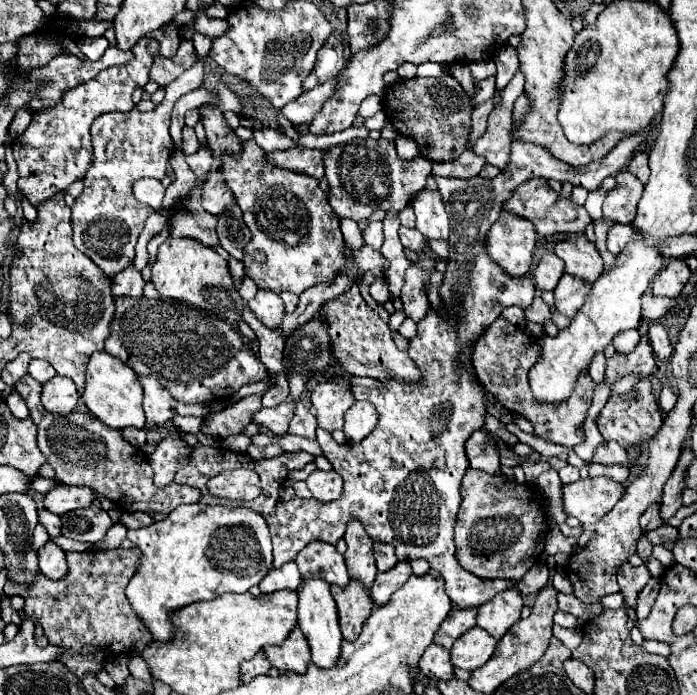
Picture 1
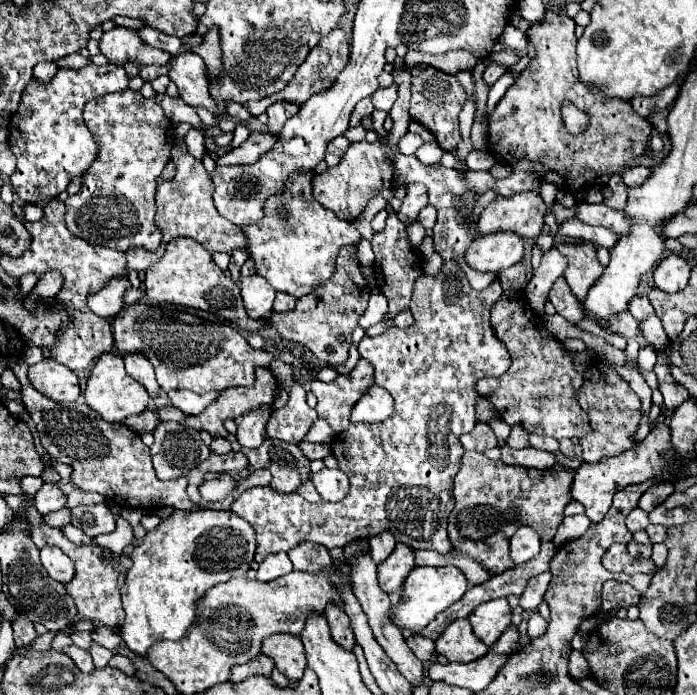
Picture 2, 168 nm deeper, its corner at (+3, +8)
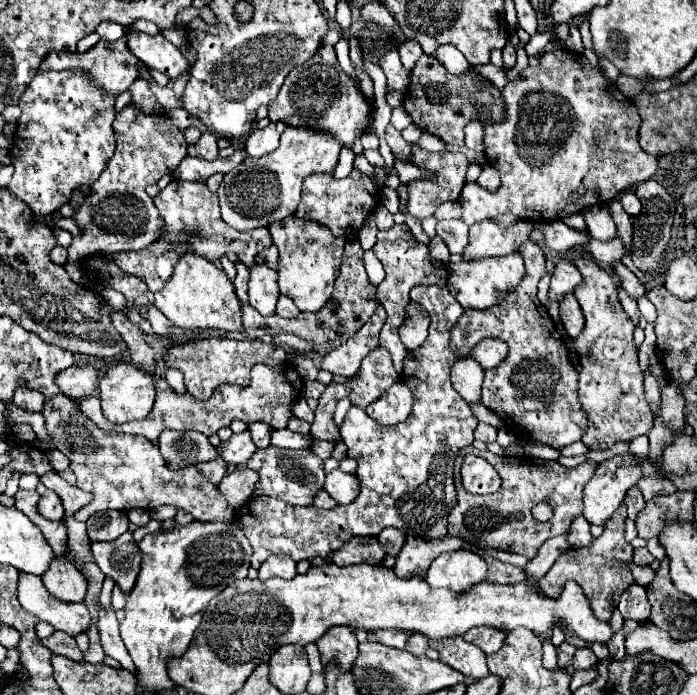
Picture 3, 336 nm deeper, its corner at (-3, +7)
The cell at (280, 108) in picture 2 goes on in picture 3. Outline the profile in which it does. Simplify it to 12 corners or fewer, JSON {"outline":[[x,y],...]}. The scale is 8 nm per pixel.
{"outline":[[283,122],[253,130],[245,142],[249,156],[259,158],[279,148]]}

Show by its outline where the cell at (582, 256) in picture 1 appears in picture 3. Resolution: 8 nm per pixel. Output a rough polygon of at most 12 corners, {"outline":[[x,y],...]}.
{"outline":[[587,256],[573,294],[585,328],[581,442],[607,450],[647,434],[653,412],[635,326],[613,276]]}

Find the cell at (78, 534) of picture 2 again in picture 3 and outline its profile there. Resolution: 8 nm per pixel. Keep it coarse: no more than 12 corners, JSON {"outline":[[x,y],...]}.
{"outline":[[131,532],[93,542],[105,576],[131,592],[141,552]]}

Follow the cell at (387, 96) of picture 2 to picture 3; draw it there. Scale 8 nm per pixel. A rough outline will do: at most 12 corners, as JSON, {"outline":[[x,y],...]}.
{"outline":[[403,106],[393,110],[393,126],[403,130],[411,124],[411,116]]}

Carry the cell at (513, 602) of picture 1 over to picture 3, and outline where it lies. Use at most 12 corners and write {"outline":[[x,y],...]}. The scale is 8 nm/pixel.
{"outline":[[487,626],[471,628],[465,640],[493,654],[505,642],[507,632]]}

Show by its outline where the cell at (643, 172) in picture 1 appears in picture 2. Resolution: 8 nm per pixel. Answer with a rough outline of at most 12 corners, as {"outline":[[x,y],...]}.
{"outline":[[631,167],[621,177],[629,187],[641,187],[651,175],[647,167]]}

